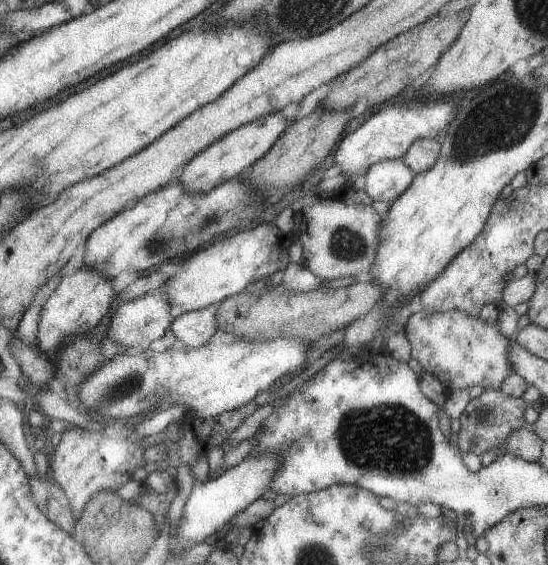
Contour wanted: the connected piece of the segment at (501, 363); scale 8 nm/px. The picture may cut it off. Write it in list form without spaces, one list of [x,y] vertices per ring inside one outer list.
[[[457,309],[430,314],[420,310],[407,319],[402,333],[409,341],[411,358],[439,380],[445,395],[473,386],[500,390],[505,377],[512,373],[507,363],[507,347],[511,340],[499,333],[497,321],[487,323]]]

